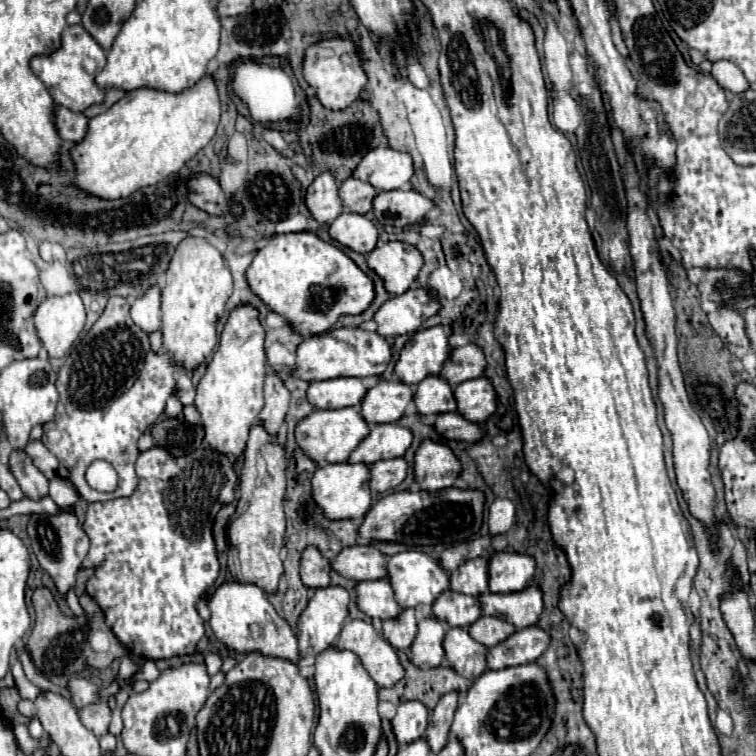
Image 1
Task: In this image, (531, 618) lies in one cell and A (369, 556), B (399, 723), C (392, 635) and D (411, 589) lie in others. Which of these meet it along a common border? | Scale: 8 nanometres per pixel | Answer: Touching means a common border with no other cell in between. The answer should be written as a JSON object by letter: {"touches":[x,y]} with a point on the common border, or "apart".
{"A":"apart","B":"apart","C":"apart","D":"apart"}

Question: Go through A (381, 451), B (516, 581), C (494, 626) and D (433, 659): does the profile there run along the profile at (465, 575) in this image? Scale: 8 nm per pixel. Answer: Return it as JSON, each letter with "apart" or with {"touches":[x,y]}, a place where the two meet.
{"A":"apart","B":{"touches":[488,573]},"C":"apart","D":"apart"}

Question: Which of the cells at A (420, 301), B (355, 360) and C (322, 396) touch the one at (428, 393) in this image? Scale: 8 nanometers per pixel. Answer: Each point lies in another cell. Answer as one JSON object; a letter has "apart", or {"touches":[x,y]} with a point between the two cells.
{"A":"apart","B":"apart","C":"apart"}

